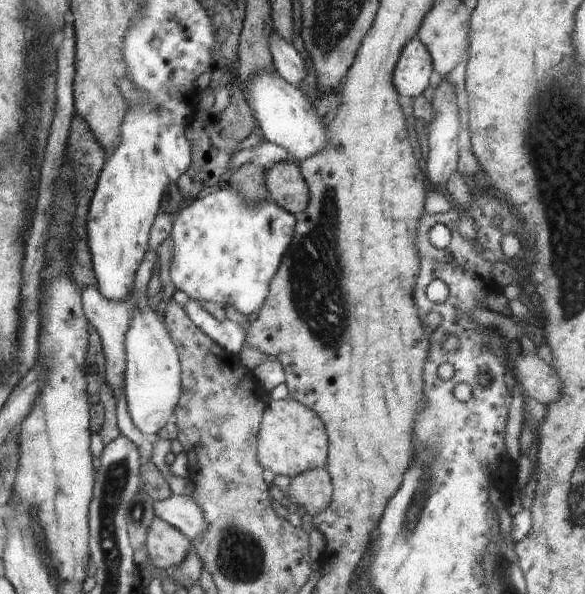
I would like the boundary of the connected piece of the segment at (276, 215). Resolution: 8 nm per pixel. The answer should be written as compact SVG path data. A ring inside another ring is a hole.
M224 183L194 199L189 207L177 211L172 232L173 256L170 276L176 289L184 291L191 299L202 304L212 301L223 307L229 302L239 313L257 312L265 301L270 281L277 271L284 251L290 246L296 226L296 217L279 207L274 201L243 202L240 195Z

